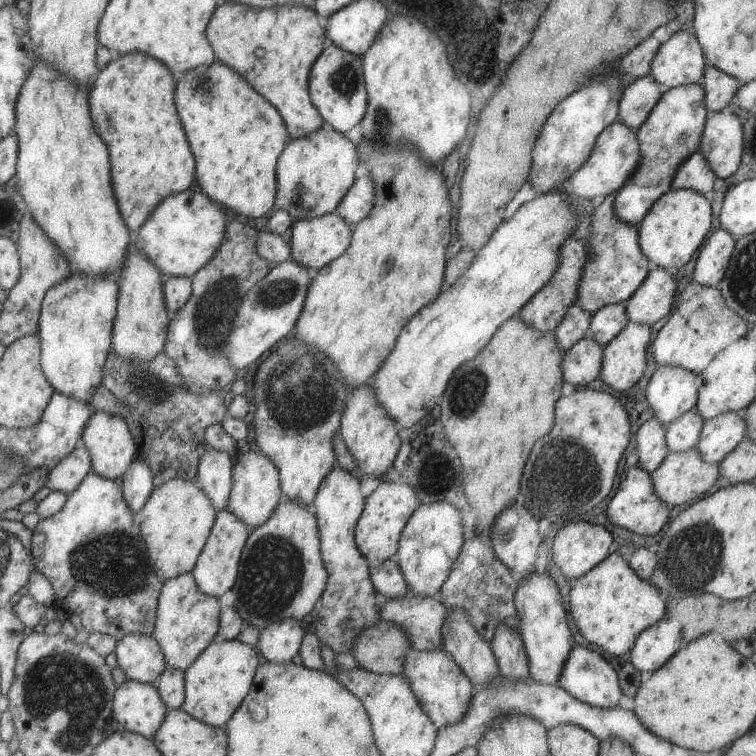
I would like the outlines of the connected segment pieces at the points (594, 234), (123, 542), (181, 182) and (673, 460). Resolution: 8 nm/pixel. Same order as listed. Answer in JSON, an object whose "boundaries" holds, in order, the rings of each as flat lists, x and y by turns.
{"boundaries":[[[613,194,605,195,591,216,591,236,587,239,588,257,582,270,575,302,591,315,602,306,627,300,651,268,648,258,645,258,639,248,638,227,620,221,615,216,613,203]],[[90,470,79,481,79,484,75,487,75,490,72,490,68,495,66,495,66,501,64,502,61,510,58,510,55,514,52,514,47,518,40,518,38,520,37,524,31,531,29,548,31,556,33,557,32,561,36,571,40,573,41,576,45,576,54,590,55,599,50,609,57,607,64,612,74,612,77,614,77,616,79,616,82,626,90,633,98,632,104,635,109,635,112,636,116,641,129,633,146,635,152,634,156,619,156,610,158,607,158,596,163,583,152,571,146,544,142,539,140,528,137,526,134,514,131,514,130,510,127,508,126,502,123,500,121,486,122,477,106,479,105,477,100,477,97,473]],[[137,51,111,58,103,70,97,72,88,92,88,107,92,125,109,146,111,176,115,200,125,226,136,232,147,220,151,211,166,196,183,192,194,180,195,167,189,144,185,140,181,122,173,104,173,76,156,58]],[[696,447,684,451,669,451,659,466,650,472,655,494,671,508,697,501,698,496,705,494,715,484,718,476,718,464,705,462]]]}

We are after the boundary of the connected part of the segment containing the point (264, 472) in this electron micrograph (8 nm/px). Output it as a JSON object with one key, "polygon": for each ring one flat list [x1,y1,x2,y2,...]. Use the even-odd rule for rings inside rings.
{"polygon":[[245,448,232,466,232,485,226,508,251,530,269,518,282,496,278,472,273,462,257,448]]}

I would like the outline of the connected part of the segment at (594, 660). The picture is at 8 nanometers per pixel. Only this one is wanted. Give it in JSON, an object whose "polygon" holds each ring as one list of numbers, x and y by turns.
{"polygon":[[577,643,573,644,570,653,564,660,557,686,566,690,573,698,602,709,617,706,617,700,621,696,618,676,615,670,611,668,611,664,595,650,580,646]]}

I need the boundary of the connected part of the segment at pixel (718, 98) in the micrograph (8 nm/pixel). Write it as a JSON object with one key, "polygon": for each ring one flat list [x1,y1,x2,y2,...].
{"polygon":[[705,65,701,84,707,111,719,112,727,107,740,82,714,66]]}

